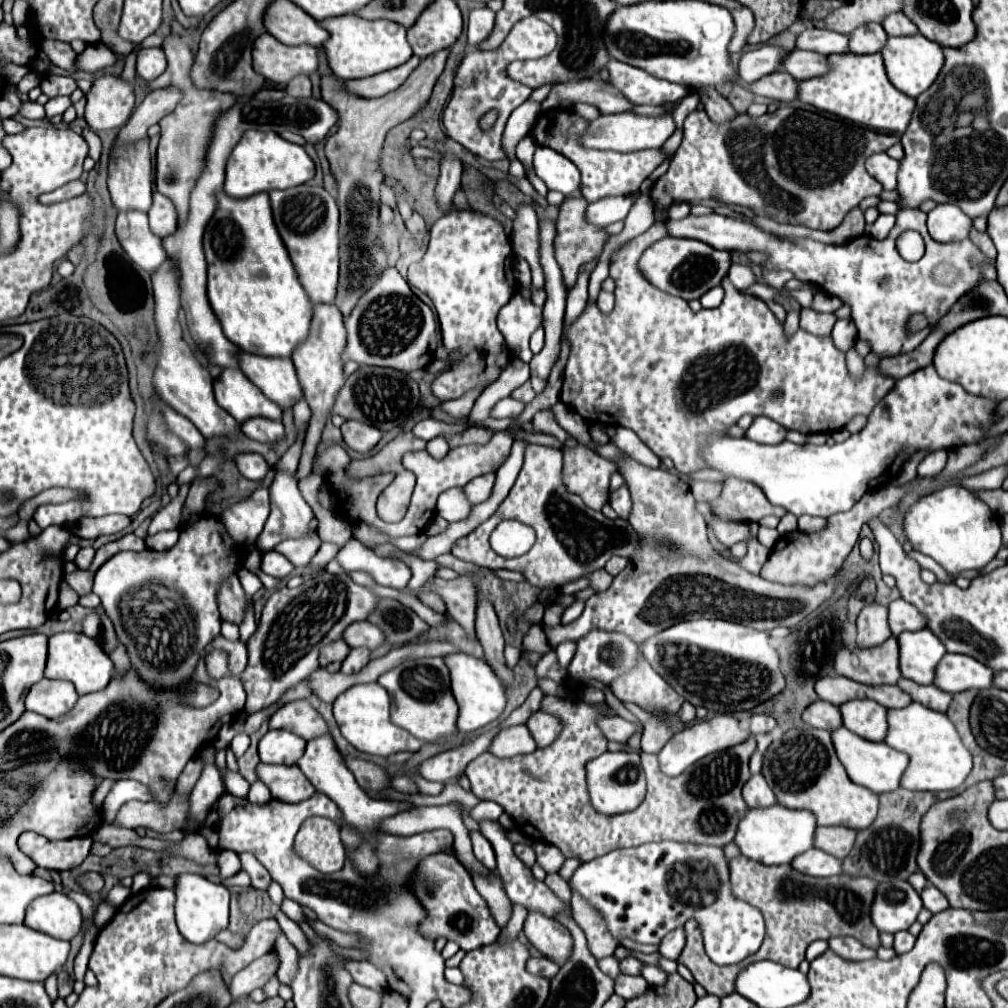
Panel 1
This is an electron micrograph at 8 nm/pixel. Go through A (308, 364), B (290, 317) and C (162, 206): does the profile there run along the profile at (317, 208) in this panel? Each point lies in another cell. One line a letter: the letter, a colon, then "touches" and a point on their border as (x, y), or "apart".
A: touches (323, 303)
B: touches (287, 251)
C: apart

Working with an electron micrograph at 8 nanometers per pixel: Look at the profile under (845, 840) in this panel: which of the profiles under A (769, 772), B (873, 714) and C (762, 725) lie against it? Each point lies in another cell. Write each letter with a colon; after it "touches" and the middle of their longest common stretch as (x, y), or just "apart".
A: touches (839, 825)
B: apart
C: apart

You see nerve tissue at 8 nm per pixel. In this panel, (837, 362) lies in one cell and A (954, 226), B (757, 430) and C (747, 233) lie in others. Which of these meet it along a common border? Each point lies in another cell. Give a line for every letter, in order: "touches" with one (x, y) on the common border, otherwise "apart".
A: apart
B: touches (772, 419)
C: touches (667, 227)

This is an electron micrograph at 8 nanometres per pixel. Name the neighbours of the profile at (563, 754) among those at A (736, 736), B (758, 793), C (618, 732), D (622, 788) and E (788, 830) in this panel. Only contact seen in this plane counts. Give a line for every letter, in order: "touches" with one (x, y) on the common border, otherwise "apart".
A: touches (702, 758)
B: touches (742, 794)
C: touches (599, 727)
D: touches (588, 797)
E: touches (738, 824)

